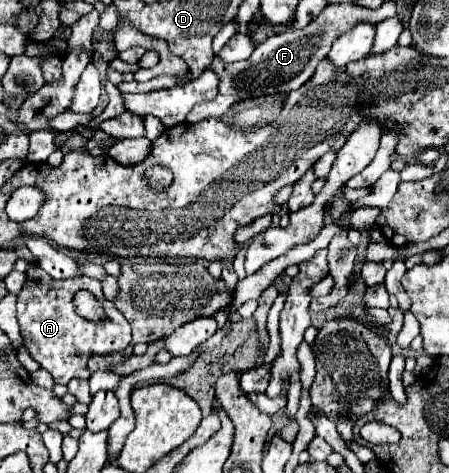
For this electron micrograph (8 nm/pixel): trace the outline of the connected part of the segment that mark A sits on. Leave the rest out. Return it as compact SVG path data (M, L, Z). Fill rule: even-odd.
M31 262L27 270L27 282L17 298L17 318L21 326L23 346L29 350L33 360L53 376L57 384L67 384L71 378L89 378L87 360L91 354L123 350L131 342L131 326L123 314L119 314L113 302L103 296L101 280L97 278L77 276L69 280L53 280L35 262ZM79 290L87 290L99 298L101 306L105 308L105 320L85 320L75 312L73 298Z

